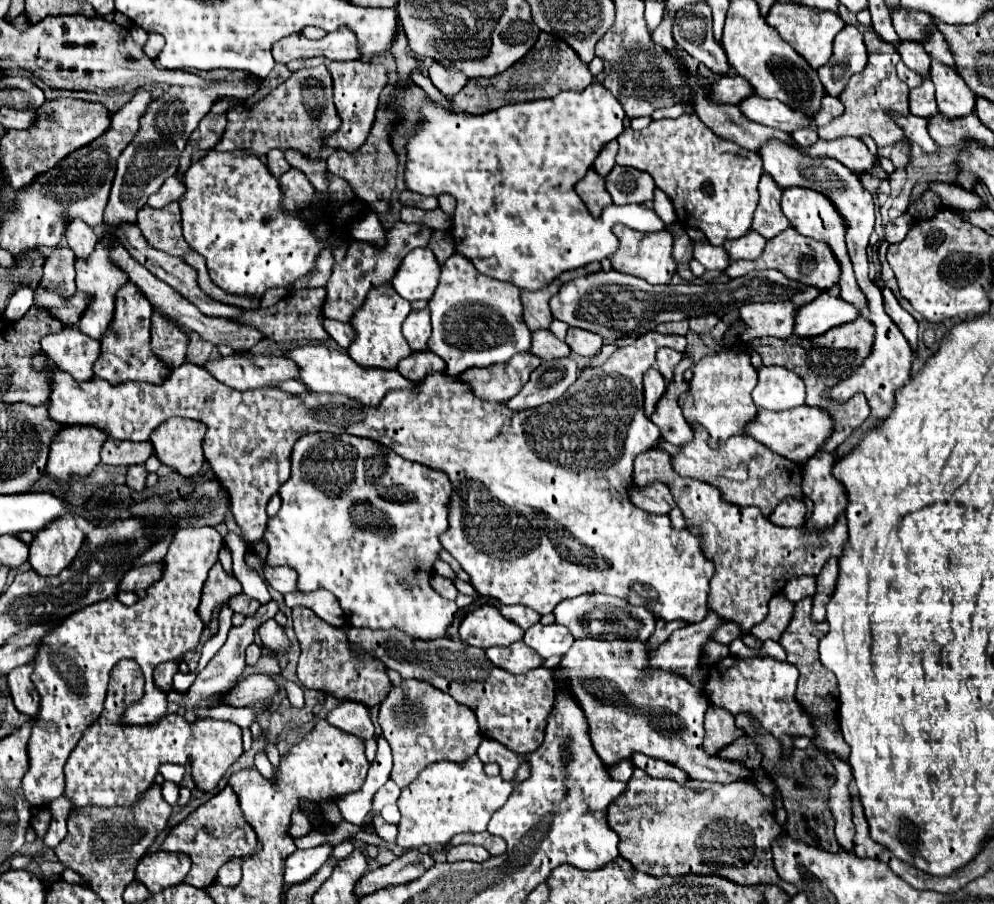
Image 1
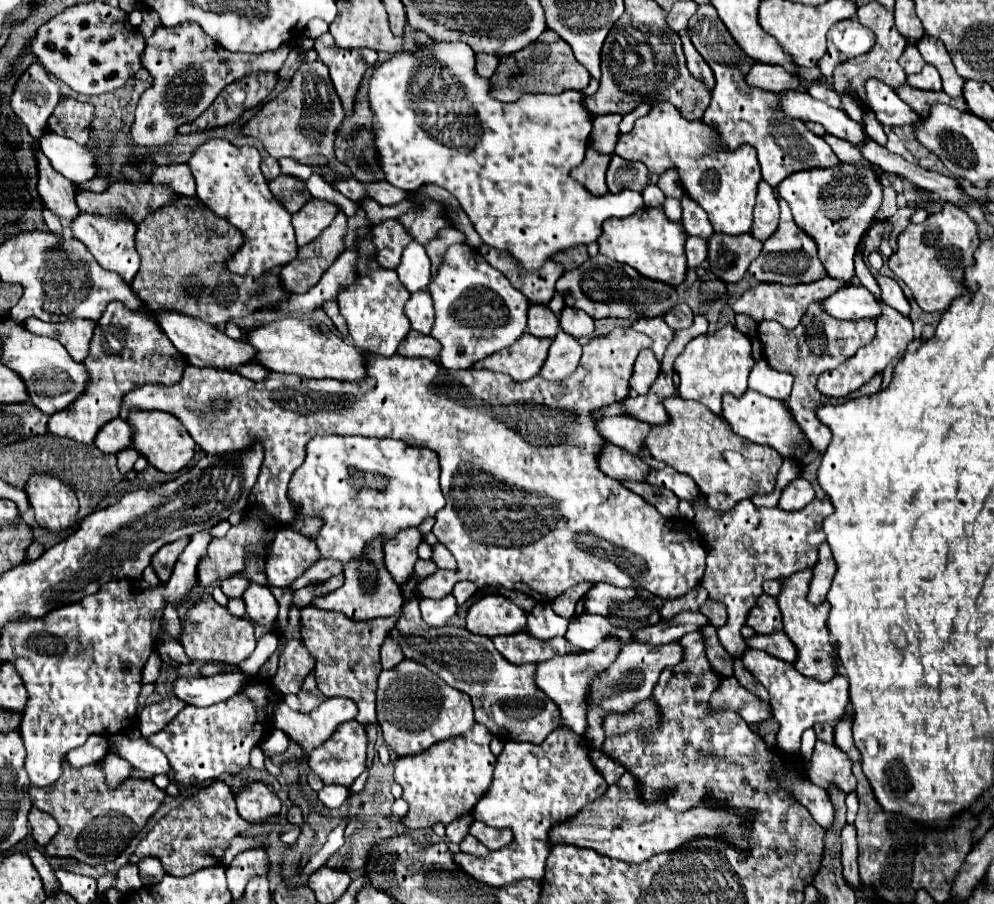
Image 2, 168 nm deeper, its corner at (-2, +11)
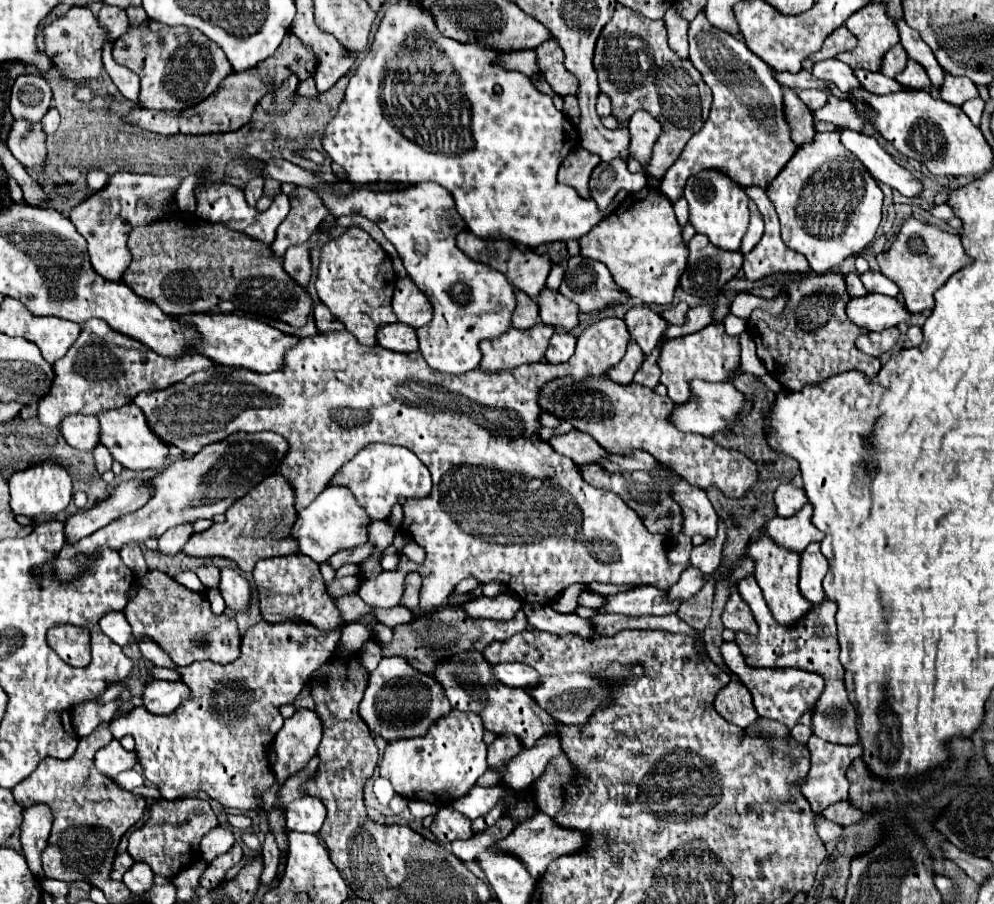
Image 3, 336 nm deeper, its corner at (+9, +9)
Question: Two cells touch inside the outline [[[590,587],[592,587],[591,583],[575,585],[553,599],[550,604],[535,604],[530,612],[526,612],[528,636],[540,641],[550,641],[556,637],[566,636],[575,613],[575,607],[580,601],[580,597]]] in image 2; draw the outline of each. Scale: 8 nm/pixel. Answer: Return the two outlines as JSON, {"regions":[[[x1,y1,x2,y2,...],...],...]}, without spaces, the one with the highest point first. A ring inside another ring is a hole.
{"regions":[[[582,583,571,587,571,589,568,589,565,593,561,593,559,597,550,602,551,609,553,609,557,615,572,618,575,613,575,607,578,601,580,601,580,597,582,597,590,587,592,587,591,583]],[[535,604,535,607,526,614,526,633,540,641,550,641,556,637,566,636,572,621,572,618,557,615,550,604]]]}

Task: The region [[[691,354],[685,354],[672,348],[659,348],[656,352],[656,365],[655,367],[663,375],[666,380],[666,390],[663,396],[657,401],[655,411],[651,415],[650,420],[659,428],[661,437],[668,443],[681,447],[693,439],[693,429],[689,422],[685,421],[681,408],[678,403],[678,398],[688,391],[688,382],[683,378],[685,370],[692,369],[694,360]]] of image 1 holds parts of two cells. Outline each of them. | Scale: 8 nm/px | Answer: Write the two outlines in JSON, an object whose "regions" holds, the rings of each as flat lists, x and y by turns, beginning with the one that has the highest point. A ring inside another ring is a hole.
{"regions":[[[659,348,656,352,655,367,663,375,666,383,672,382,677,364,681,363,683,353,672,348]],[[683,353,681,363,677,364,672,382,666,383,663,396,657,401,650,420,659,428,661,437,668,443,681,447,693,439,693,429,685,421,678,398,688,391,688,382,683,378,685,370,692,369,694,360,691,354]]]}

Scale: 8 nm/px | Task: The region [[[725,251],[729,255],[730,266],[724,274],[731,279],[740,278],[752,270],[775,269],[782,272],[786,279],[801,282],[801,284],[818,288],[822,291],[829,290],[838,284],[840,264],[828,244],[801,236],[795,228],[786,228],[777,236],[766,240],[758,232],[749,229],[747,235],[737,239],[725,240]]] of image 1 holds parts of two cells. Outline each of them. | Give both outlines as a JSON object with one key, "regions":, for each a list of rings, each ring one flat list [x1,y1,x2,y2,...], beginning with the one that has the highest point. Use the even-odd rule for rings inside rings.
{"regions":[[[786,228,777,236,766,242,765,249,757,260,739,260,730,263,730,266,724,270,724,274,731,279,740,278,749,274,752,270,775,269,782,272,786,279,801,282,801,284,818,288,822,291,829,290,832,286,838,284,840,276,840,264,833,254,828,244,814,240,806,236,801,236,795,228]],[[749,229,747,235,737,239,725,240,723,246,729,255,730,263,739,260,757,260,766,246,766,238,763,238,758,232]]]}

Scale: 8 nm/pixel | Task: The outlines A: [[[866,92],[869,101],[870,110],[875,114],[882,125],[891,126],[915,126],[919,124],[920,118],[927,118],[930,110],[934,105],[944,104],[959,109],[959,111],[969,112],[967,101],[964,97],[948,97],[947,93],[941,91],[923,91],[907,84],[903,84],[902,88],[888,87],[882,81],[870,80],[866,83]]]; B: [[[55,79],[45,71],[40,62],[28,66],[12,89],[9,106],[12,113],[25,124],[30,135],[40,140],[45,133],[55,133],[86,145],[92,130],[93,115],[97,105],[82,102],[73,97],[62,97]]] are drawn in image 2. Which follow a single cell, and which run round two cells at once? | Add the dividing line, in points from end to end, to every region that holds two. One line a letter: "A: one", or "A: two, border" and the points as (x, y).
A: two, border (896, 89), (896, 92), (920, 117)
B: two, border (62, 97), (46, 120), (43, 129), (45, 132)

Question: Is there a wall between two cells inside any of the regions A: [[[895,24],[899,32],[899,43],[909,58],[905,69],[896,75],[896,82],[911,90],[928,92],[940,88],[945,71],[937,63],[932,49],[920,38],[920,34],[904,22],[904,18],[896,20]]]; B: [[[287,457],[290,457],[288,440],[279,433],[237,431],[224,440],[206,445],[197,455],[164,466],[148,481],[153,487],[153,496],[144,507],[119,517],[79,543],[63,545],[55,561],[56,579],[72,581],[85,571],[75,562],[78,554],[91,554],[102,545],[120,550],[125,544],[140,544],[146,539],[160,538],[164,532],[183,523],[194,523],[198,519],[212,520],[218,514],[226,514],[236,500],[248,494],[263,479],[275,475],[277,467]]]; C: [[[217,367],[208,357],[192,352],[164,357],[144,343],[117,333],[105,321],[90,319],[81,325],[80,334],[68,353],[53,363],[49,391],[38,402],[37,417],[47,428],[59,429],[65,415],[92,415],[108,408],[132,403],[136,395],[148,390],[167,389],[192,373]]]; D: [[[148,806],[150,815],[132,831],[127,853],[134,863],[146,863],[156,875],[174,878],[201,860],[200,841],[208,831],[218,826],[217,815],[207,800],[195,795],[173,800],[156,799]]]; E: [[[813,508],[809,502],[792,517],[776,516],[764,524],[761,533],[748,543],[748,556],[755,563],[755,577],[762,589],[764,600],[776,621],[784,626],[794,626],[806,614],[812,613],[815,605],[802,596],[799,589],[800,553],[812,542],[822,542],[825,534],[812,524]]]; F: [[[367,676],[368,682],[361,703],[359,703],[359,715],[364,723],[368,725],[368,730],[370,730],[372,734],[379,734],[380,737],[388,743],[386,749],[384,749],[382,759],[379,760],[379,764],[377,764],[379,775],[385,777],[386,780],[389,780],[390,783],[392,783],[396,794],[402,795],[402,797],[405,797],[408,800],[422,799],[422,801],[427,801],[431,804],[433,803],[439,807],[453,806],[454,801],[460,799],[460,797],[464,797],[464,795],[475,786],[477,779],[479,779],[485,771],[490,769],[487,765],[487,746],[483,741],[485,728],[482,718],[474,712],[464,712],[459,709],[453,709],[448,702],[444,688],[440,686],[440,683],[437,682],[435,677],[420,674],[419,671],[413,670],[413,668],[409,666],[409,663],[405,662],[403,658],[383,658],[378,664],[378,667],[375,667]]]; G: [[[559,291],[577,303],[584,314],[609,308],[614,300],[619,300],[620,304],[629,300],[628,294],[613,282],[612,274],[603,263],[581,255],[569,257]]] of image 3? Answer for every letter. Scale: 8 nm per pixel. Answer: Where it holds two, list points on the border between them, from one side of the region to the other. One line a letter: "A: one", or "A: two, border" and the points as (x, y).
A: two, border (909, 59), (915, 60), (923, 68), (934, 88)
B: one
C: one
D: one
E: two, border (761, 532), (765, 532), (778, 545), (794, 550), (798, 554)
F: two, border (452, 707), (419, 736), (396, 738), (388, 743)
G: one

